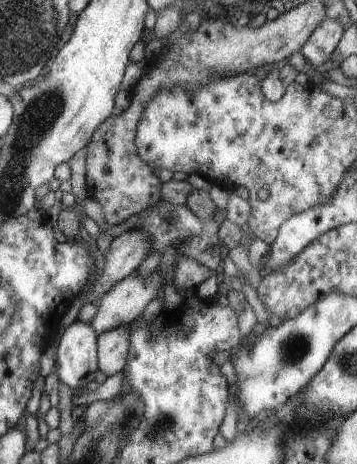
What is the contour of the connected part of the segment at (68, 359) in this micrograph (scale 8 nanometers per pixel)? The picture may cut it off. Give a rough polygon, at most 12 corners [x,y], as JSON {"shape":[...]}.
{"shape":[[74,320],[58,341],[58,380],[73,392],[97,370],[97,333]]}

